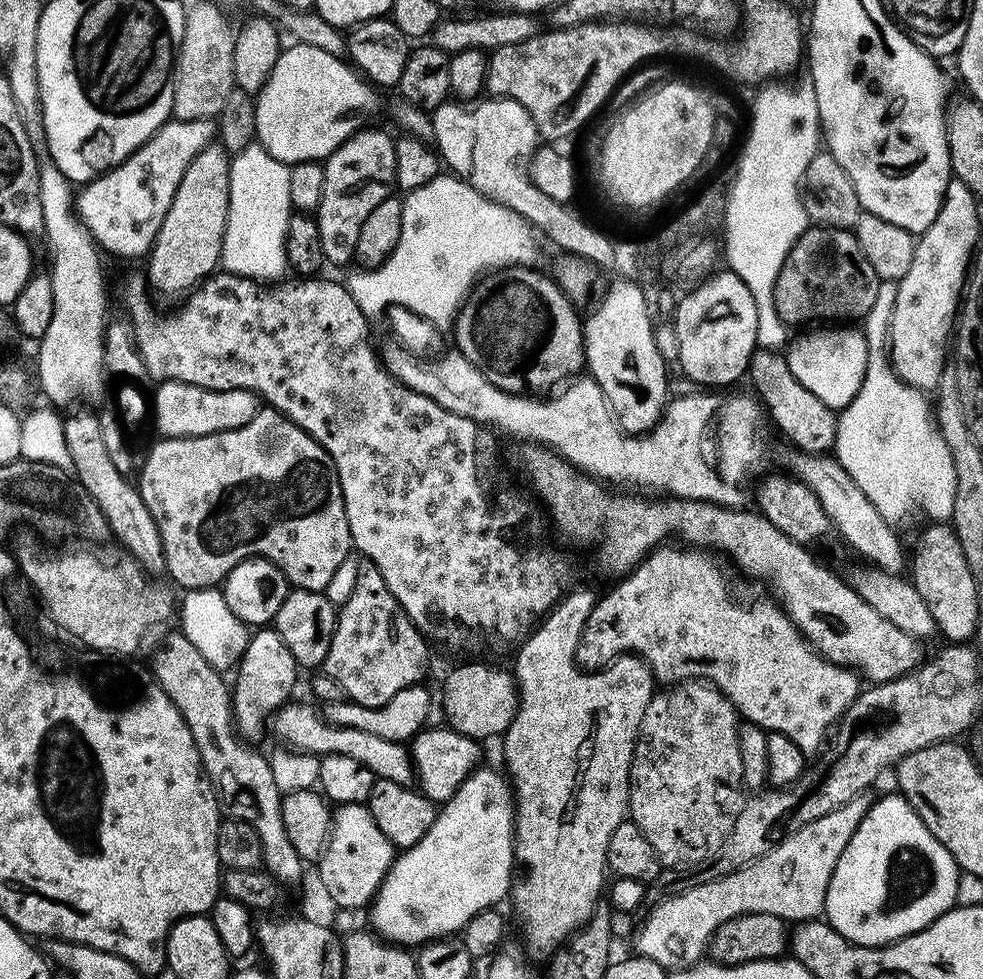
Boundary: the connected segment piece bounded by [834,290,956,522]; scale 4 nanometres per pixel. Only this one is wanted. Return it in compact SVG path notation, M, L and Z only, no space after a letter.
M881 290L878 302L874 302L863 325L862 331L868 338L868 369L858 394L847 406L839 409L834 456L881 512L884 520L897 522L896 520L904 520L915 512L925 512L929 521L948 522L952 519L956 493L954 462L950 458L950 450L942 447L940 429L936 426L930 400L928 404L924 397L927 395L913 384L901 380L886 355L892 301L893 297L887 291Z

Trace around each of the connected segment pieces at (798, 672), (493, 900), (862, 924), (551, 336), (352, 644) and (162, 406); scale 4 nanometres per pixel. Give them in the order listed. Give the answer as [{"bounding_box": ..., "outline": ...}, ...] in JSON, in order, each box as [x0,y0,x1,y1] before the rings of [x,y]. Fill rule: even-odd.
[{"bounding_box":[576,542,862,758],"outline":[[[668,542],[661,547],[652,549],[648,553],[648,557],[637,568],[633,568],[623,578],[617,579],[620,581],[605,596],[601,595],[597,599],[596,605],[590,610],[590,618],[586,618],[586,626],[582,626],[582,638],[578,638],[576,663],[585,670],[599,670],[612,663],[612,661],[617,660],[619,656],[638,654],[641,660],[648,661],[653,677],[659,683],[661,680],[661,685],[671,686],[680,683],[681,680],[695,680],[697,678],[709,681],[715,684],[727,696],[728,701],[736,707],[737,713],[747,723],[756,724],[769,734],[774,732],[786,734],[786,738],[790,738],[790,742],[794,742],[794,746],[798,746],[806,758],[815,757],[825,747],[830,733],[837,727],[840,717],[843,716],[847,708],[854,702],[854,698],[860,695],[862,691],[861,677],[853,669],[842,664],[832,664],[826,657],[821,656],[808,643],[808,639],[796,628],[795,622],[788,617],[788,613],[780,607],[775,599],[756,600],[749,608],[744,604],[739,604],[732,597],[732,592],[728,589],[728,580],[724,577],[724,572],[720,569],[719,562],[712,557],[715,555],[711,551],[705,550],[700,546],[675,548],[672,544],[675,543]]]},{"bounding_box":[368,766,515,948],"outline":[[[483,766],[473,769],[462,786],[437,811],[435,822],[414,846],[401,851],[370,905],[368,914],[373,931],[387,942],[404,948],[449,937],[463,931],[476,913],[491,909],[512,886],[515,861],[515,793],[507,775]]]},{"bounding_box":[823,794,961,948],"outline":[[[903,794],[873,799],[868,812],[862,818],[858,830],[846,842],[842,858],[832,871],[830,886],[826,890],[826,902],[823,915],[842,938],[852,944],[861,944],[867,948],[879,948],[882,944],[893,944],[904,936],[914,934],[930,922],[934,922],[943,912],[948,912],[956,904],[956,891],[961,871],[957,868],[950,850],[926,830],[926,822],[910,806]]]},{"bounding_box":[454,266,586,394],"outline":[[[513,266],[485,275],[475,285],[474,294],[460,307],[454,321],[455,347],[467,360],[474,362],[494,386],[507,392],[540,394],[555,389],[575,377],[586,364],[584,326],[581,313],[576,313],[579,312],[577,305],[569,300],[551,275],[543,276],[536,270],[532,266]]]},{"bounding_box":[322,562,430,708],"outline":[[[367,562],[361,565],[344,605],[339,605],[336,629],[322,671],[344,687],[353,704],[381,708],[398,690],[406,690],[425,679],[430,644],[402,611],[380,571]]]},{"bounding_box":[150,380,258,438],"outline":[[[166,380],[155,387],[156,401],[151,401],[150,408],[153,413],[156,411],[156,428],[164,438],[205,436],[238,430],[238,426],[246,426],[246,422],[250,422],[258,411],[258,397],[246,390],[204,390],[177,380]]]}]

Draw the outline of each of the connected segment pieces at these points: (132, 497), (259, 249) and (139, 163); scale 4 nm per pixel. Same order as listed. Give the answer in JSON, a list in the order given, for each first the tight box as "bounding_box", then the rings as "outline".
[{"bounding_box":[63,407,166,574],"outline":[[[87,407],[80,408],[82,409],[63,419],[66,446],[70,452],[73,473],[85,495],[90,496],[93,505],[102,510],[103,516],[108,521],[111,535],[120,538],[119,543],[124,550],[131,553],[143,565],[145,571],[154,574],[160,570],[162,572],[166,568],[165,552],[157,523],[146,509],[139,489],[127,481],[125,473],[114,467],[102,441],[99,415],[84,409]]]},{"bounding_box":[220,142,290,282],"outline":[[[256,142],[231,157],[228,165],[228,221],[224,227],[224,248],[220,252],[220,259],[227,271],[257,282],[279,281],[283,277],[280,275],[289,271],[284,249],[290,215],[289,171],[289,165],[271,156]]]},{"bounding_box":[75,119,217,258],"outline":[[[169,119],[117,168],[100,173],[75,193],[76,215],[105,253],[141,258],[151,253],[158,230],[174,202],[174,190],[178,190],[182,174],[186,174],[186,166],[213,143],[217,132],[212,120]]]}]

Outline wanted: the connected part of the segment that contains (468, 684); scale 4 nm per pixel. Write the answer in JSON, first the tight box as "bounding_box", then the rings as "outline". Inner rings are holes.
{"bounding_box":[438,664,520,742],"outline":[[[460,664],[445,678],[444,693],[439,693],[438,699],[445,708],[447,727],[471,740],[485,742],[491,736],[503,737],[510,722],[514,722],[520,705],[520,690],[509,669],[507,672],[492,664]]]}

